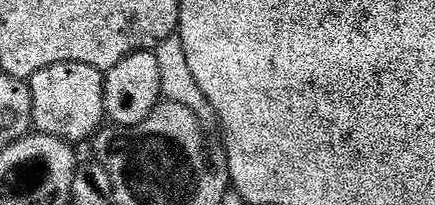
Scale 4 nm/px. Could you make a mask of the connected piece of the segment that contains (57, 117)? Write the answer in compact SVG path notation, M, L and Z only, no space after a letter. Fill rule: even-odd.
M56 62L40 68L29 79L34 105L34 117L43 131L57 134L67 140L86 138L103 125L104 74L99 67L86 62Z

